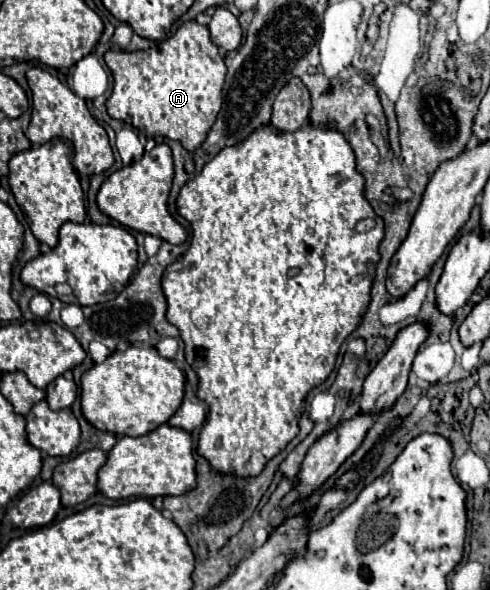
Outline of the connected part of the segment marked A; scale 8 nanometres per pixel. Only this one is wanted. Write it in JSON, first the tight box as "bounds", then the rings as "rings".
{"bounds":[103,22,227,152],"rings":[[[185,22],[171,38],[155,42],[149,50],[109,50],[103,58],[113,74],[113,92],[105,102],[111,118],[133,126],[143,136],[177,140],[189,152],[203,144],[221,110],[221,88],[227,74],[207,26]]]}

